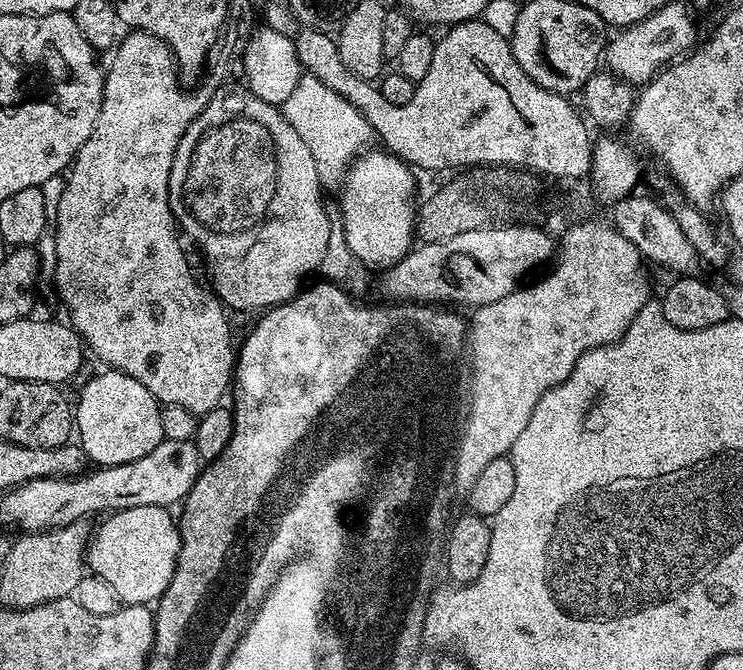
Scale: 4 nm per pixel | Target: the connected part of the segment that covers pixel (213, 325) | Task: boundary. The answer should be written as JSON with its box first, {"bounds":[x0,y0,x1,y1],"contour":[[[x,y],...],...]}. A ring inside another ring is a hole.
{"bounds":[54,30,234,414],"contour":[[[135,30],[127,33],[128,37],[121,39],[115,45],[116,57],[112,65],[107,65],[104,78],[104,97],[98,114],[98,122],[94,126],[92,136],[86,138],[86,142],[78,150],[75,160],[67,169],[68,181],[60,192],[60,201],[55,201],[54,216],[60,219],[60,261],[56,264],[56,292],[60,295],[62,303],[68,307],[67,319],[71,327],[75,328],[80,339],[84,341],[84,347],[89,353],[92,352],[101,360],[101,365],[117,372],[124,372],[132,376],[161,405],[177,404],[186,410],[197,414],[203,414],[215,408],[221,407],[224,395],[229,395],[230,385],[234,380],[234,344],[232,348],[232,328],[228,325],[229,313],[220,302],[215,292],[204,288],[192,277],[192,268],[176,241],[178,225],[170,210],[170,166],[174,162],[174,150],[178,150],[178,142],[182,134],[190,126],[190,122],[197,114],[197,109],[192,108],[192,100],[180,89],[181,77],[178,75],[178,65],[172,55],[172,49],[163,44],[158,38],[154,38],[145,32]]]}

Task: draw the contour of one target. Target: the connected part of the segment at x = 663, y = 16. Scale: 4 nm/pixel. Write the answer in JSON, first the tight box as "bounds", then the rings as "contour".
{"bounds":[606,2,696,86],"contour":[[[670,2],[654,14],[642,18],[637,24],[629,24],[628,27],[619,29],[615,33],[617,36],[613,40],[611,37],[606,44],[607,71],[625,84],[643,86],[664,65],[687,53],[693,47],[692,38],[696,34],[696,28],[692,22],[693,13],[689,5],[684,4]]]}

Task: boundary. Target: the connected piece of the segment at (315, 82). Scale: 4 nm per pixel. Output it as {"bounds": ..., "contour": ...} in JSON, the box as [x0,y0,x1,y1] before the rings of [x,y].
{"bounds":[282,74,374,190],"contour":[[[304,74],[301,75],[298,86],[290,98],[282,105],[286,122],[298,130],[302,142],[310,149],[314,158],[314,167],[318,170],[318,182],[325,190],[339,189],[343,185],[344,177],[354,161],[373,143],[374,133],[370,122],[342,98],[342,94],[334,94],[330,86],[320,82],[318,78]]]}

